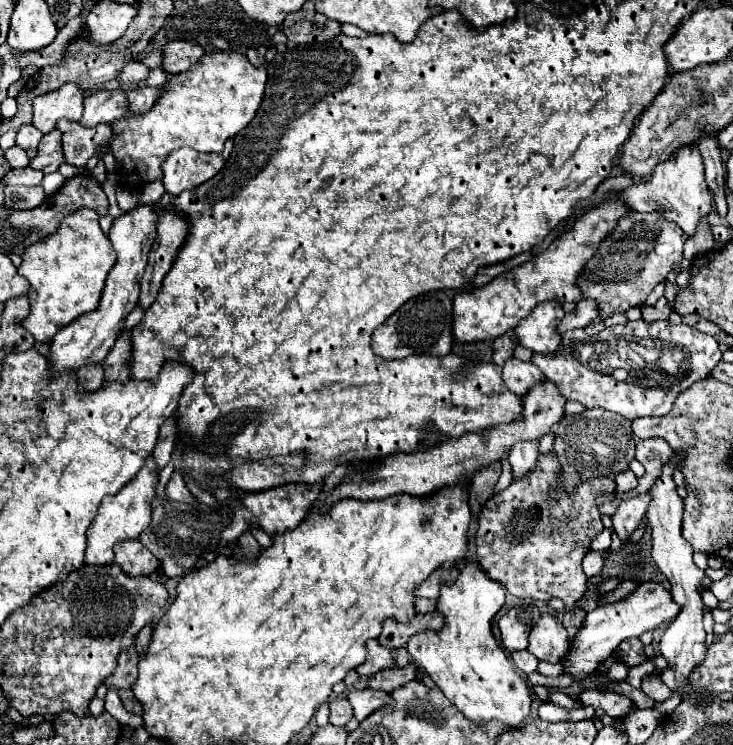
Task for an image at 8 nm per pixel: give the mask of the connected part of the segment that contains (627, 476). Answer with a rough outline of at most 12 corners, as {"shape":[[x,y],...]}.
{"shape":[[632,470],[620,472],[616,492],[630,492],[638,486]]}

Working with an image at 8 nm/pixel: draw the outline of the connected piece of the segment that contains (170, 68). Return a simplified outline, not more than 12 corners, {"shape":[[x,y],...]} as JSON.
{"shape":[[176,40],[162,46],[162,68],[178,74],[194,66],[204,48]]}

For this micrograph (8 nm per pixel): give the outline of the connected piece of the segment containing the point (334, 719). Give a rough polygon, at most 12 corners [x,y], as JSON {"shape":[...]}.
{"shape":[[342,698],[330,702],[330,724],[346,726],[352,718],[350,704]]}

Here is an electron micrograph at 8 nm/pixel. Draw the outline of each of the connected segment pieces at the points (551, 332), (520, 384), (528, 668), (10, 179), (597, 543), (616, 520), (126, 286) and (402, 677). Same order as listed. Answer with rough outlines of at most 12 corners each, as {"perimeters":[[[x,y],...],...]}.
{"perimeters":[[[538,304],[514,338],[532,352],[554,354],[564,310]],[[510,358],[502,366],[508,390],[524,396],[544,374],[532,362]],[[528,650],[512,652],[524,674],[536,672],[538,660]],[[32,168],[10,170],[4,184],[36,186],[44,174]],[[604,528],[592,540],[590,549],[600,551],[610,548],[612,530]],[[648,492],[620,502],[610,516],[620,540],[628,540],[648,510]],[[150,206],[114,220],[118,260],[98,308],[50,344],[56,374],[98,364],[138,302],[156,238]],[[418,664],[386,668],[368,678],[368,686],[390,694],[414,680]]]}

